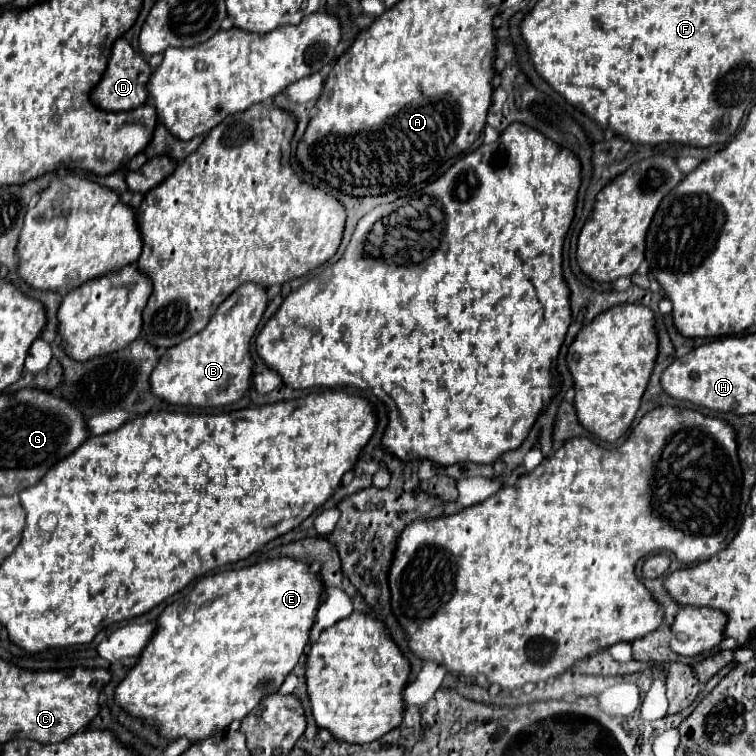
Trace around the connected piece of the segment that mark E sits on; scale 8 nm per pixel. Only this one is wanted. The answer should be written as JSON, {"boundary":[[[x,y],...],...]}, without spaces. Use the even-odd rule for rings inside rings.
{"boundary":[[[286,557],[284,559],[274,559],[274,561],[264,561],[264,563],[244,567],[244,569],[238,569],[238,571],[224,571],[224,573],[202,577],[182,601],[170,603],[158,615],[156,631],[154,631],[152,639],[142,649],[142,653],[138,657],[138,663],[128,671],[128,675],[120,681],[120,685],[114,691],[116,705],[120,709],[124,709],[130,717],[148,721],[154,727],[154,731],[164,739],[188,739],[190,743],[198,743],[198,741],[204,741],[206,737],[210,737],[210,735],[214,735],[218,731],[224,731],[232,721],[244,719],[246,713],[250,713],[266,695],[276,693],[278,687],[282,685],[282,681],[286,679],[286,675],[298,663],[298,657],[304,653],[304,647],[308,643],[308,631],[312,627],[314,615],[316,615],[318,605],[320,605],[320,593],[322,593],[322,583],[316,579],[316,575],[310,573],[310,567],[306,563],[302,563],[302,561],[294,561],[294,559],[286,559]],[[182,605],[192,605],[194,607],[194,623],[192,625],[186,625],[182,621],[182,617],[180,617],[180,607]]]}

